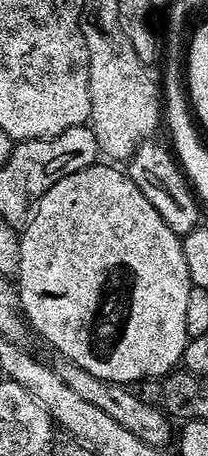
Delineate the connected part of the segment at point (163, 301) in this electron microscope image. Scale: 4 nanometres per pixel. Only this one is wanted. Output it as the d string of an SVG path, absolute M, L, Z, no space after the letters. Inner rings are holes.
M95 162L60 178L46 193L38 199L38 206L21 233L20 239L20 270L16 277L18 297L22 303L22 311L28 321L29 327L34 328L55 348L59 357L72 361L76 366L88 370L101 380L113 384L132 386L137 380L162 378L179 367L182 355L186 352L188 337L184 326L184 313L188 307L188 294L192 287L188 278L188 266L184 263L184 250L182 241L160 218L160 214L144 198L144 194L136 186L136 182L121 167L110 162Z

